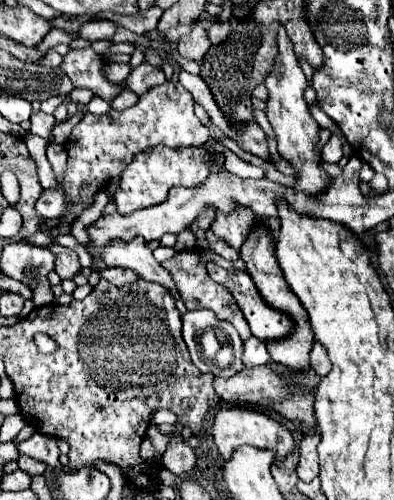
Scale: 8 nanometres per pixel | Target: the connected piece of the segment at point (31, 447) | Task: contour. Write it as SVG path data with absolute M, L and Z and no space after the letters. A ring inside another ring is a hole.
M38 432L32 438L20 442L18 450L20 450L20 454L32 456L32 458L48 464L52 470L62 470L62 464L58 460L60 452L58 452L58 446L56 446L54 438L48 438L48 436L44 436L44 434Z

